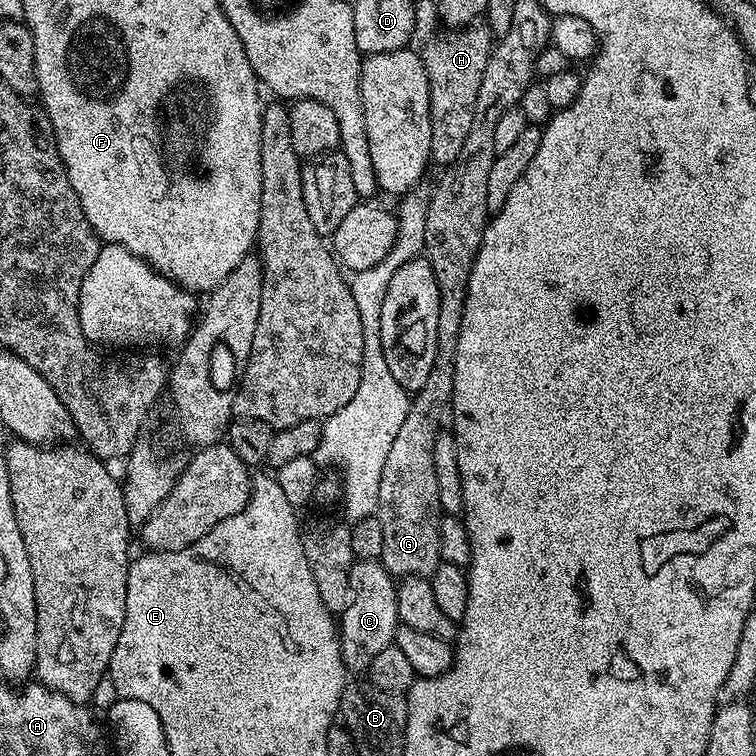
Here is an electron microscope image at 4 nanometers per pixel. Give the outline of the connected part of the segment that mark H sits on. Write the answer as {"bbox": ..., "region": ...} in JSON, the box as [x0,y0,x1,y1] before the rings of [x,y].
{"bbox":[423,22,494,166],"region":[[[477,22],[453,31],[433,48],[423,49],[424,69],[430,86],[430,126],[432,127],[433,165],[451,166],[466,143],[466,134],[474,123],[474,102],[482,87],[482,73],[492,53],[494,37],[487,23]]]}

